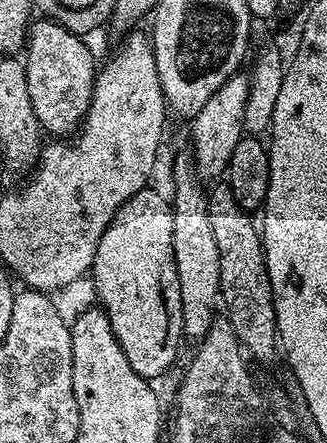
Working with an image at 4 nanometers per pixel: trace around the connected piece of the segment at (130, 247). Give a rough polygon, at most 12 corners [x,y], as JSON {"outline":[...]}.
{"outline":[[130,196],[90,279],[138,376],[184,338],[172,204]]}

